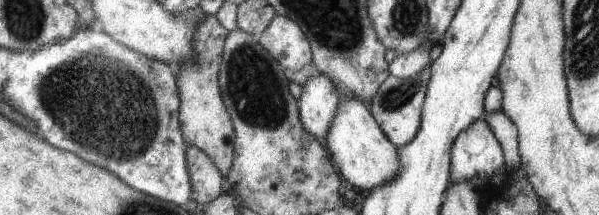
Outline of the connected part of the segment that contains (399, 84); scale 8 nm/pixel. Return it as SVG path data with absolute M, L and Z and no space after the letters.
M430 67L421 69L415 76L397 78L389 75L379 86L376 94L367 105L371 109L372 117L380 125L387 138L397 148L407 145L420 130L420 118L423 110L424 98L428 86Z

